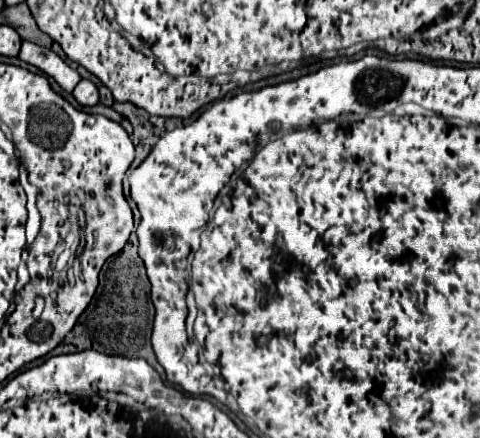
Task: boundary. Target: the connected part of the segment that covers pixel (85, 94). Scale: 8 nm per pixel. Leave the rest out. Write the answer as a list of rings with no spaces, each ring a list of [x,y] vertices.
[[[82,79],[82,81],[76,85],[76,89],[72,91],[72,95],[74,95],[76,101],[78,101],[80,105],[84,105],[84,107],[92,107],[92,105],[98,103],[98,89],[96,89],[96,85],[94,85],[92,81],[88,81],[88,79]]]

